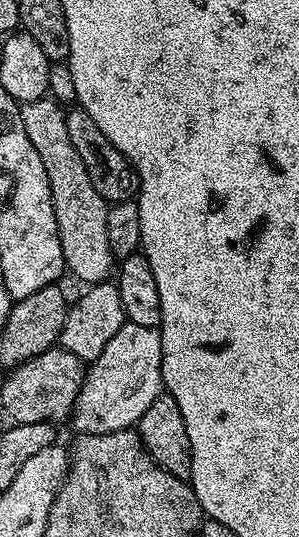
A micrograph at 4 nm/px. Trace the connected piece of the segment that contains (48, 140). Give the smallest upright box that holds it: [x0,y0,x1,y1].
[20,98,114,285]

